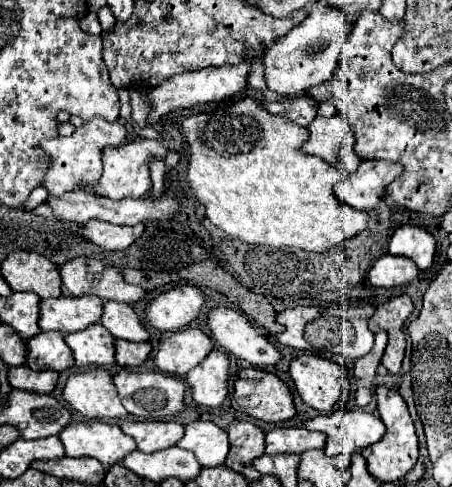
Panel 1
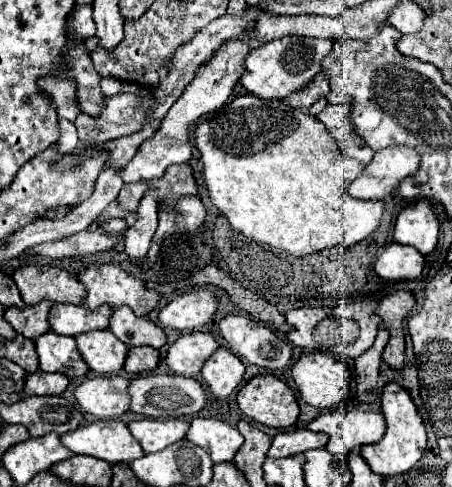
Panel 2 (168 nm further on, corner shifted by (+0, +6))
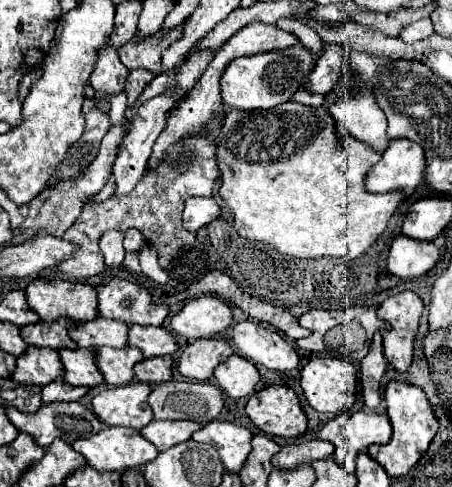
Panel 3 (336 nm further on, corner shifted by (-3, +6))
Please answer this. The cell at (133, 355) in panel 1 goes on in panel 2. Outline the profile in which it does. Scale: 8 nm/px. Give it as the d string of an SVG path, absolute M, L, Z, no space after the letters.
M135 347L129 349L127 361L125 361L125 371L127 373L149 373L157 369L159 365L159 351L153 347Z

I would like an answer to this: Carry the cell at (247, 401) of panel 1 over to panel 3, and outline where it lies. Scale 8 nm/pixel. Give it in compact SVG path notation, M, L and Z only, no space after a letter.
M270 385L254 393L246 403L246 413L268 435L298 437L306 431L306 415L298 397L284 385Z

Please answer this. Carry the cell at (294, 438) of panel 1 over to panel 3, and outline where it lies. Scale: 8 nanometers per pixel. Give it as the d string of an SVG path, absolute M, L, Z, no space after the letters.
M320 439L290 443L272 457L272 465L276 469L294 469L302 463L312 463L320 457L330 457L332 453L334 453L334 447L328 441L320 441Z

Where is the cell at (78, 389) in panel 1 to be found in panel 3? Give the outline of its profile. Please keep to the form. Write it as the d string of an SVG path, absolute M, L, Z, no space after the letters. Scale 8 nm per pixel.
M128 383L104 389L92 397L92 411L106 425L142 429L152 421L152 409L148 405L150 391L148 383Z

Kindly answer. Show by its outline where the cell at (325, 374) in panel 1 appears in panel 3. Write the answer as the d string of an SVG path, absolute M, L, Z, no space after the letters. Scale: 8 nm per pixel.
M316 357L304 365L300 387L312 409L322 413L342 413L348 411L356 399L356 369L344 359Z

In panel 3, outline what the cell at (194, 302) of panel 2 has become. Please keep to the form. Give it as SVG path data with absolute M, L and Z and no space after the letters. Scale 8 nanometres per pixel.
M202 295L198 299L188 301L172 317L170 325L178 335L194 341L222 333L230 325L230 321L232 321L232 311L222 299L214 295Z

